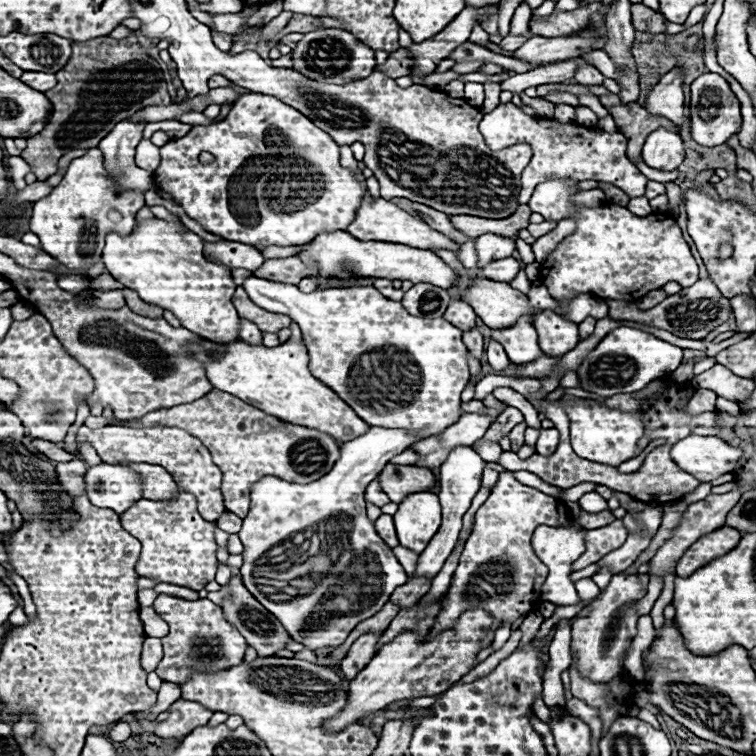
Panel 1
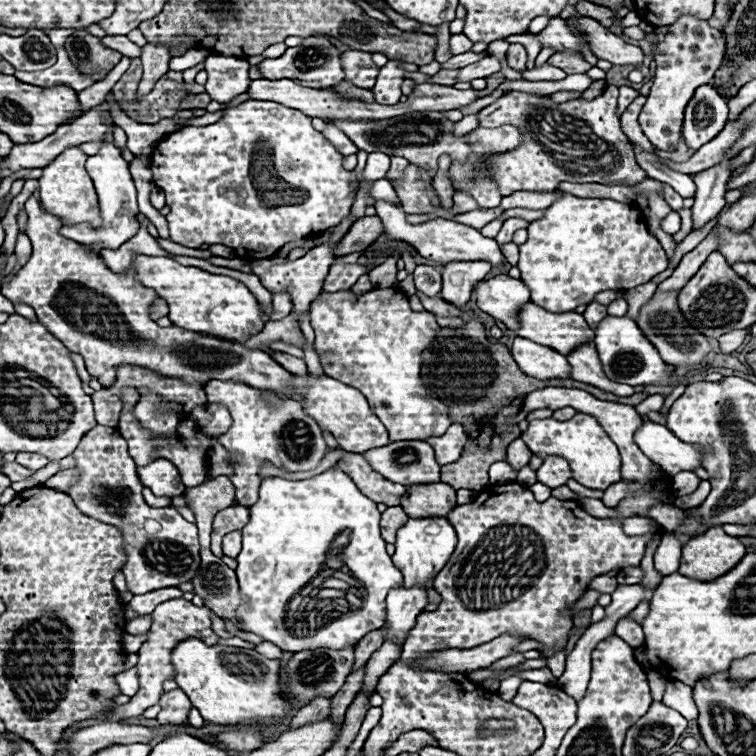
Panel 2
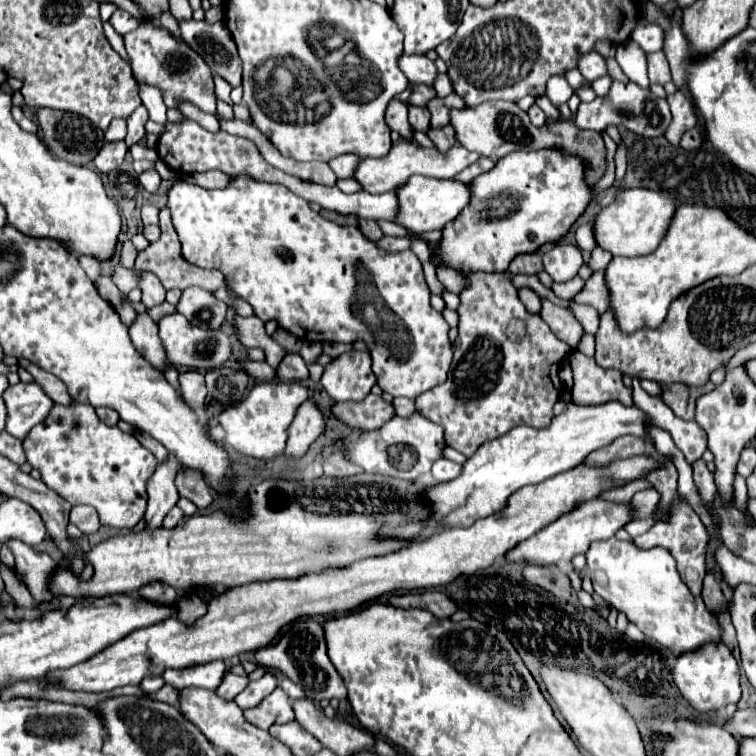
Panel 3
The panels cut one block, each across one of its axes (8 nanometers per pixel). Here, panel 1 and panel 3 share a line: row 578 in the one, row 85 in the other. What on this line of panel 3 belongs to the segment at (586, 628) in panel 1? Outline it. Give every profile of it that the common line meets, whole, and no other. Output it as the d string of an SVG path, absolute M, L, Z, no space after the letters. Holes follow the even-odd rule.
M612 82L612 88L606 98L596 98L590 104L580 104L576 112L576 126L582 130L596 130L604 132L608 126L624 126L630 132L644 136L644 138L656 138L662 136L670 124L670 108L664 98L656 98L648 88L640 88L634 82Z

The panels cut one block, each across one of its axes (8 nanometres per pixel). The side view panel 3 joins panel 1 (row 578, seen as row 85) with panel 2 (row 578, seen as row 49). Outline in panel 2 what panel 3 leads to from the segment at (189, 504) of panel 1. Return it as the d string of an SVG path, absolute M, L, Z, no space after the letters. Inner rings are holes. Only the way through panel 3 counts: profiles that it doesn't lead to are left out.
M94 426L72 456L76 460L74 470L78 470L78 482L70 486L68 494L86 516L120 528L126 552L122 572L128 590L132 594L146 594L190 582L200 566L198 528L192 522L186 522L176 510L156 510L144 502L142 482L122 434L110 426Z

